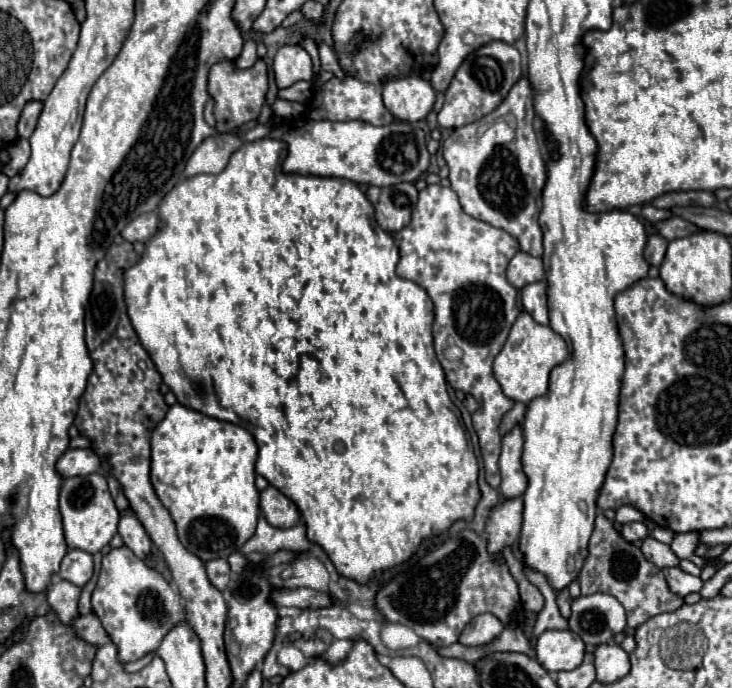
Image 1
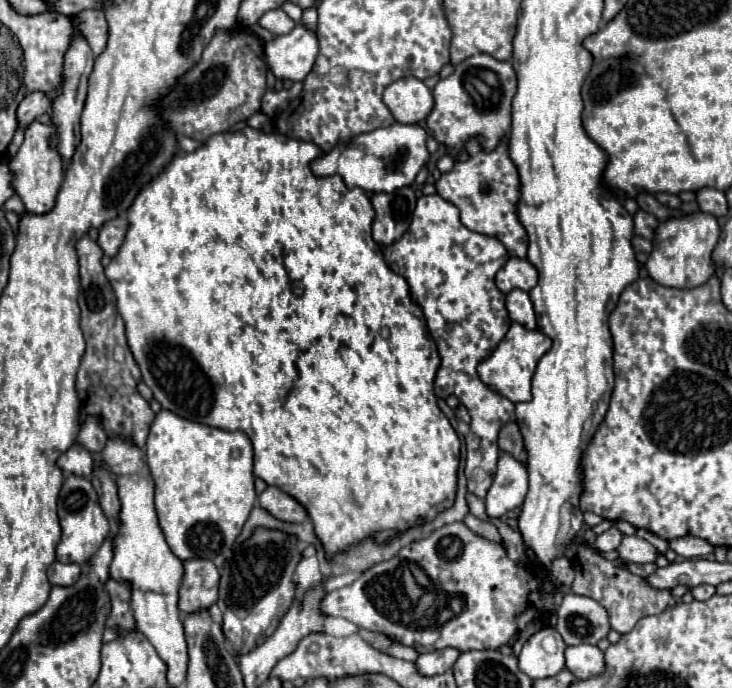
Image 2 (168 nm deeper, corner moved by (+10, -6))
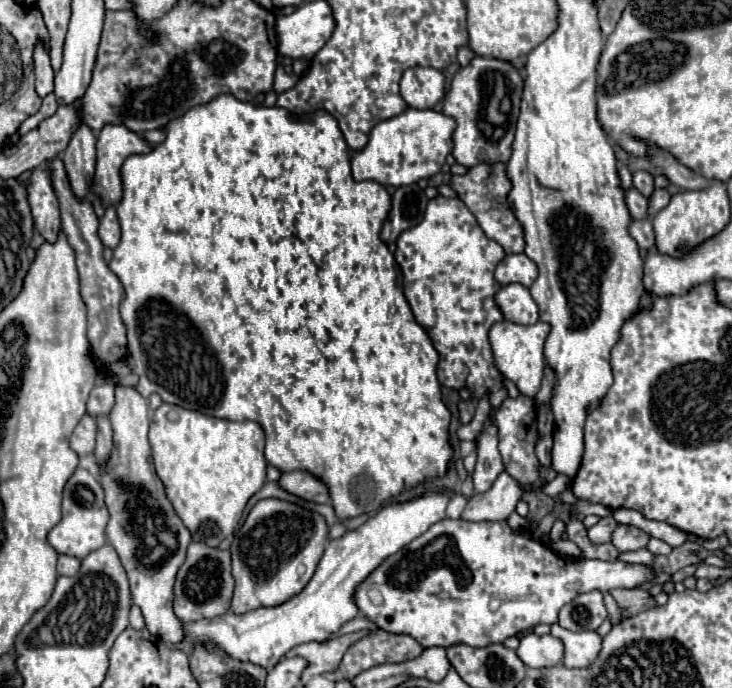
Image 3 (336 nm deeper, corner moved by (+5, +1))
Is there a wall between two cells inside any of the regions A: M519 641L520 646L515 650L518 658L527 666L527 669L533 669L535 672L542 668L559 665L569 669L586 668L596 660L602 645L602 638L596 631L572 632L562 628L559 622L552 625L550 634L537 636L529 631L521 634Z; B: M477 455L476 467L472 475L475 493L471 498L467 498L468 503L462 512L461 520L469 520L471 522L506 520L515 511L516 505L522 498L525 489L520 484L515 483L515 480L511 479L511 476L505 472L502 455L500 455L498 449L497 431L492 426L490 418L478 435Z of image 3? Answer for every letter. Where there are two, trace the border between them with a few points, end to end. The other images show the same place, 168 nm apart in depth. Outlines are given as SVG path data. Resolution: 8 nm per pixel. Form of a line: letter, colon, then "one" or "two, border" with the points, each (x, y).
A: two, border (550, 633), (561, 642), (563, 647), (561, 664)
B: two, border (504, 471), (485, 491), (475, 493)

